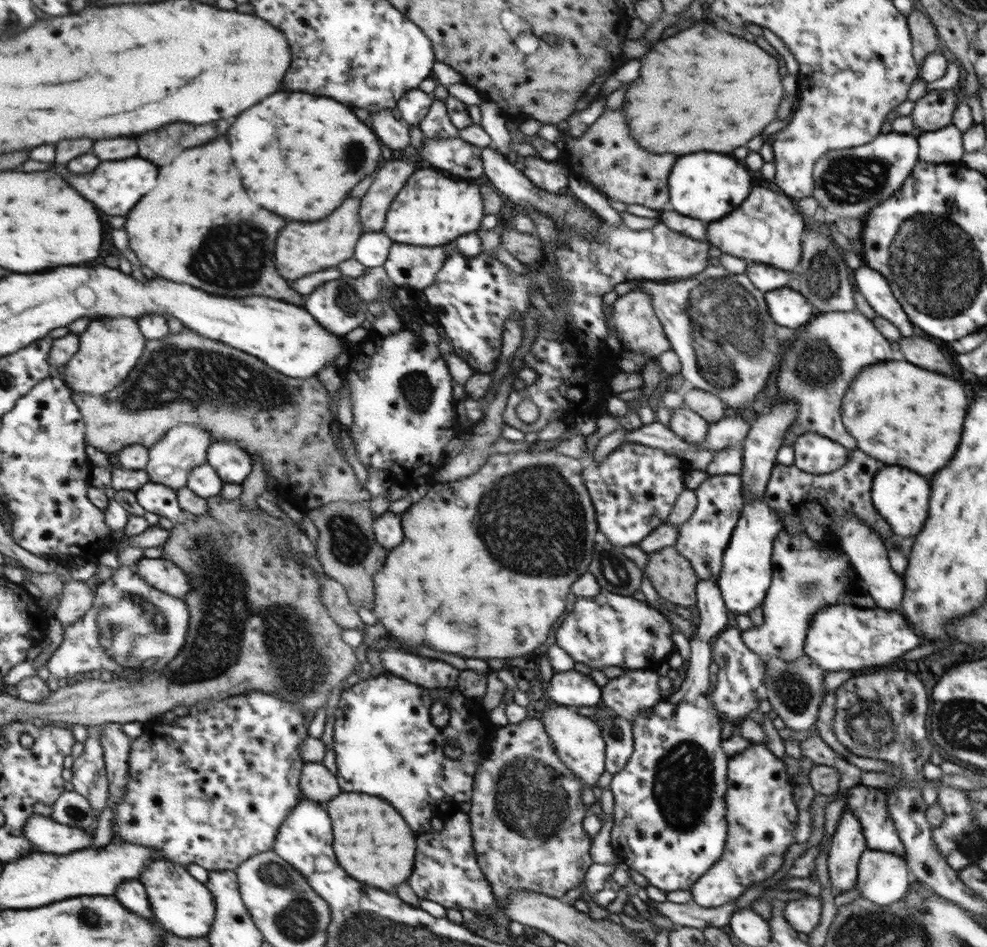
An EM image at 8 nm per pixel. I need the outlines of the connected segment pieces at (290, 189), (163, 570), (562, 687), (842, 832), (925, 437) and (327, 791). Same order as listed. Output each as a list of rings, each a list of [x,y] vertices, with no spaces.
[[[277,92],[271,98],[265,98],[255,110],[247,110],[247,114],[237,118],[229,130],[229,138],[231,146],[235,146],[235,162],[239,162],[239,168],[243,170],[243,182],[247,182],[251,198],[275,214],[301,222],[317,222],[335,212],[355,184],[377,168],[381,154],[377,138],[355,118],[351,108],[333,98],[307,92]]]
[[[143,557],[138,560],[134,569],[153,588],[177,598],[185,599],[194,588],[187,572],[183,572],[179,565],[163,557]]]
[[[574,670],[555,673],[549,680],[549,687],[542,688],[543,696],[551,698],[553,703],[563,706],[575,706],[596,711],[601,706],[602,689],[588,678]]]
[[[846,808],[833,833],[826,865],[831,887],[836,894],[855,887],[858,877],[858,858],[866,848],[859,821]]]
[[[883,362],[879,366],[871,366],[871,370],[862,370],[863,374],[859,374],[851,384],[851,390],[847,390],[847,406],[843,406],[847,430],[859,438],[859,450],[889,466],[907,466],[909,470],[915,470],[915,474],[923,476],[943,468],[959,444],[963,416],[969,406],[963,384],[955,378],[917,368],[909,362]]]
[[[306,761],[300,784],[303,795],[322,806],[325,806],[323,802],[328,804],[342,793],[338,775],[333,774],[322,763]]]

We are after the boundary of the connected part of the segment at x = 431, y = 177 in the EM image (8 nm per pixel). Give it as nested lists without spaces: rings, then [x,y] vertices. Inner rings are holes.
[[[432,168],[414,169],[405,186],[391,202],[381,231],[391,238],[392,243],[441,246],[449,243],[449,240],[453,242],[461,234],[476,231],[483,215],[477,186],[447,178],[439,172],[433,172]]]

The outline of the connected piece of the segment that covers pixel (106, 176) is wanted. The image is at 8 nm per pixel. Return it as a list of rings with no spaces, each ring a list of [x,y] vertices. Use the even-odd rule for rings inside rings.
[[[145,158],[103,162],[95,172],[83,174],[83,176],[71,174],[67,166],[55,166],[55,170],[63,178],[67,178],[71,182],[71,186],[75,186],[87,200],[95,202],[95,206],[99,206],[103,212],[107,212],[111,216],[127,216],[133,210],[133,206],[157,186],[157,180],[159,180],[159,166]]]

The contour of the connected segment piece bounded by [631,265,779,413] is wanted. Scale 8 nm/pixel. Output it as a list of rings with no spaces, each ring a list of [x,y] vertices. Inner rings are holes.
[[[708,265],[704,272],[682,281],[656,283],[637,280],[637,285],[631,290],[635,289],[650,296],[654,314],[662,323],[670,349],[681,364],[680,378],[687,380],[693,388],[722,399],[735,413],[747,407],[753,396],[765,386],[767,372],[779,364],[779,342],[773,332],[775,324],[767,310],[764,292],[755,287],[744,272],[738,275],[729,273],[721,265]]]

